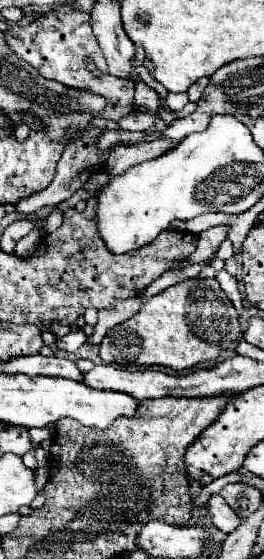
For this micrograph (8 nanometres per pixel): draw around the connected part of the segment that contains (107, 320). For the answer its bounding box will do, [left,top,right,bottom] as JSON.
[88,289,144,345]

